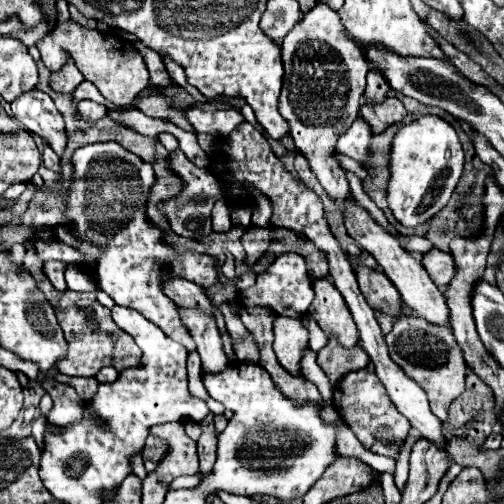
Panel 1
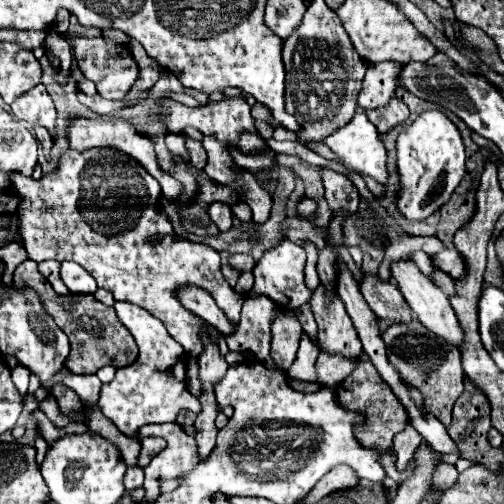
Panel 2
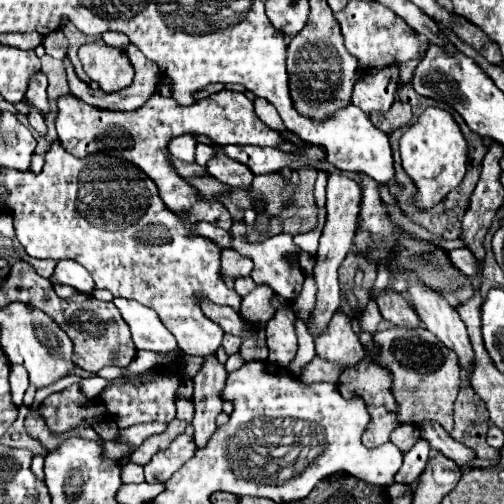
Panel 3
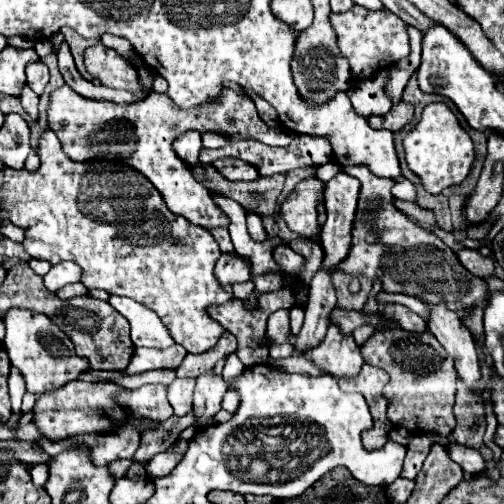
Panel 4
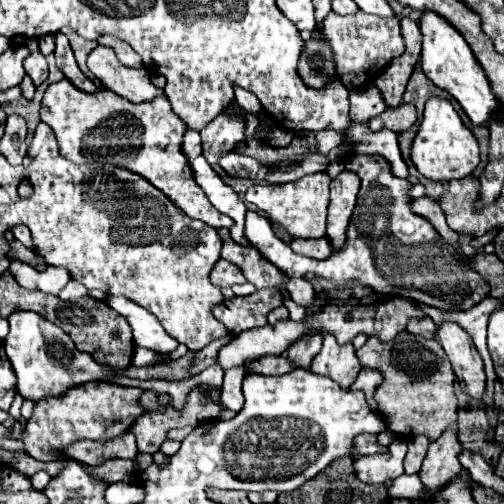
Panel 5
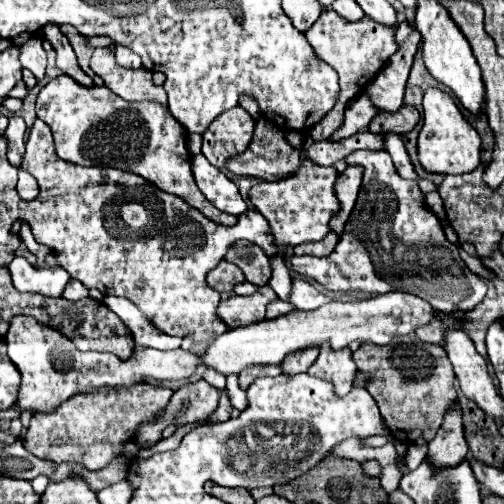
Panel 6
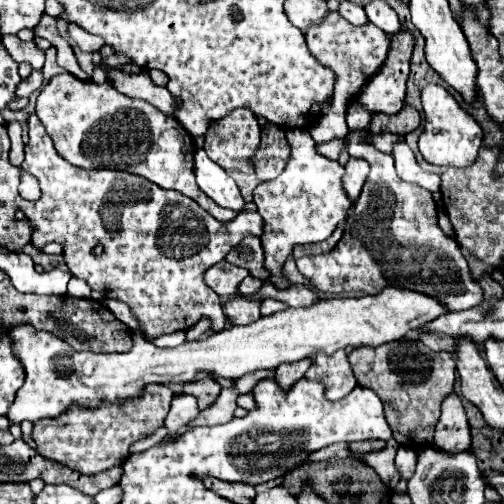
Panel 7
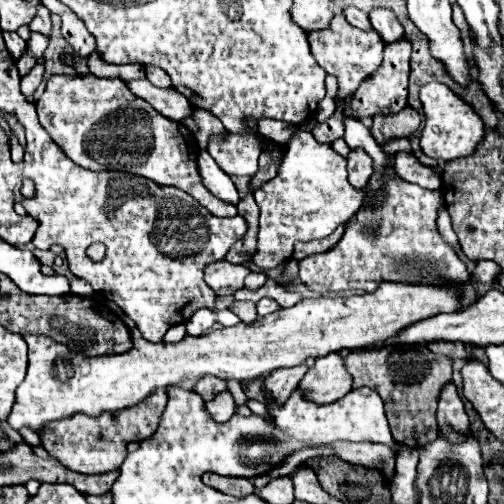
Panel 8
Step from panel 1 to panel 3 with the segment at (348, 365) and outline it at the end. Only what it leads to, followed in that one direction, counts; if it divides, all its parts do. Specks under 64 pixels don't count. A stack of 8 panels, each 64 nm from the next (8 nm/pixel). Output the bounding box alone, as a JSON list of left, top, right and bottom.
[300,358,342,384]

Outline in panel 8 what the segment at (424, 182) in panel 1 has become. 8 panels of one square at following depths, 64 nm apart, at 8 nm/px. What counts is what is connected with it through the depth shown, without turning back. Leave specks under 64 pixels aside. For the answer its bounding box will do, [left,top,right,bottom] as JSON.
[420,82,484,162]

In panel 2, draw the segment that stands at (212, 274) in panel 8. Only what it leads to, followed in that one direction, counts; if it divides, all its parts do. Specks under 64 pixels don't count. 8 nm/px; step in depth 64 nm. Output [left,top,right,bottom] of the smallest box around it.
[228,254,254,272]

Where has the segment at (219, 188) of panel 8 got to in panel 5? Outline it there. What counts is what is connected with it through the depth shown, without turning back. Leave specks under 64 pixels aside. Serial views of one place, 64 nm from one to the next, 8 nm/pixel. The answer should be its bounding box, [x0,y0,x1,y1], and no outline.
[190,156,248,244]

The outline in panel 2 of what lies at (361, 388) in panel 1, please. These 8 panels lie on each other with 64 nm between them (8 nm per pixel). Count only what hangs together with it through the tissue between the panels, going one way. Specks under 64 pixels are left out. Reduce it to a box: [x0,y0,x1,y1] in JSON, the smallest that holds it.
[336,356,408,450]

